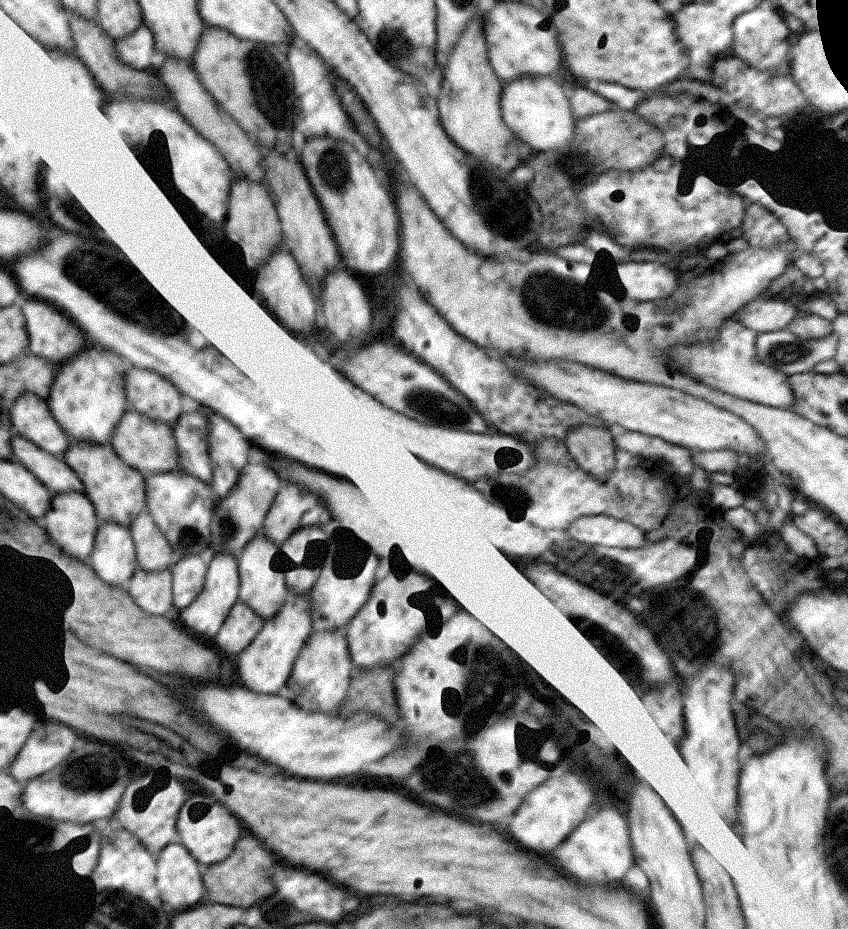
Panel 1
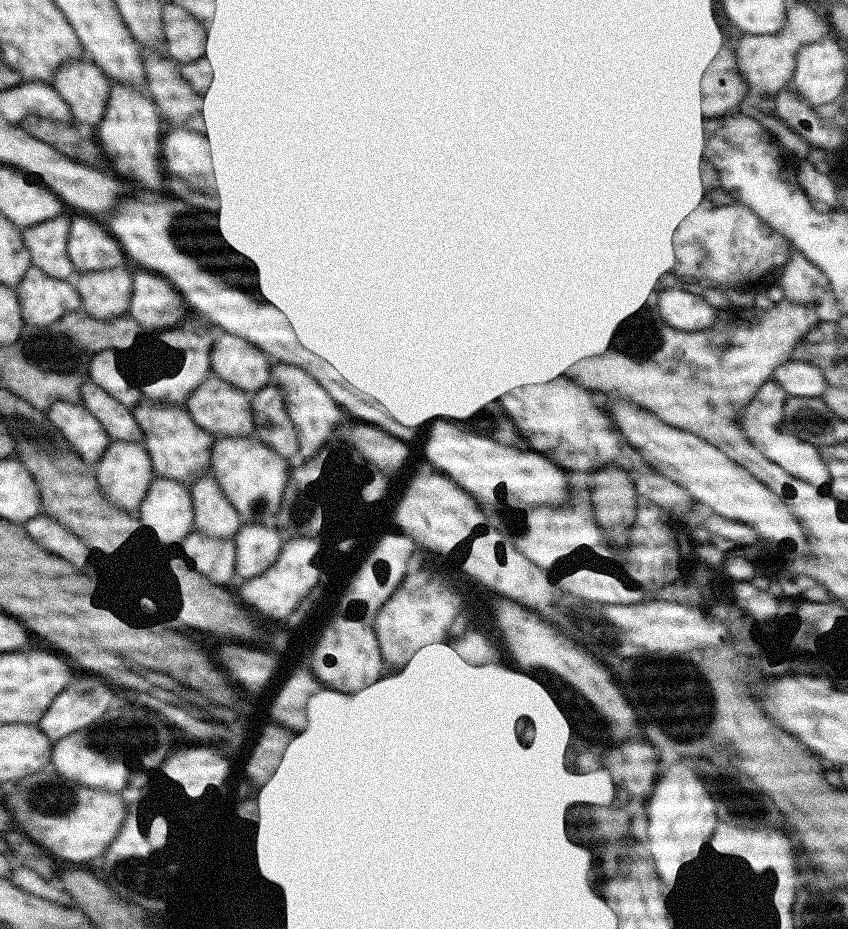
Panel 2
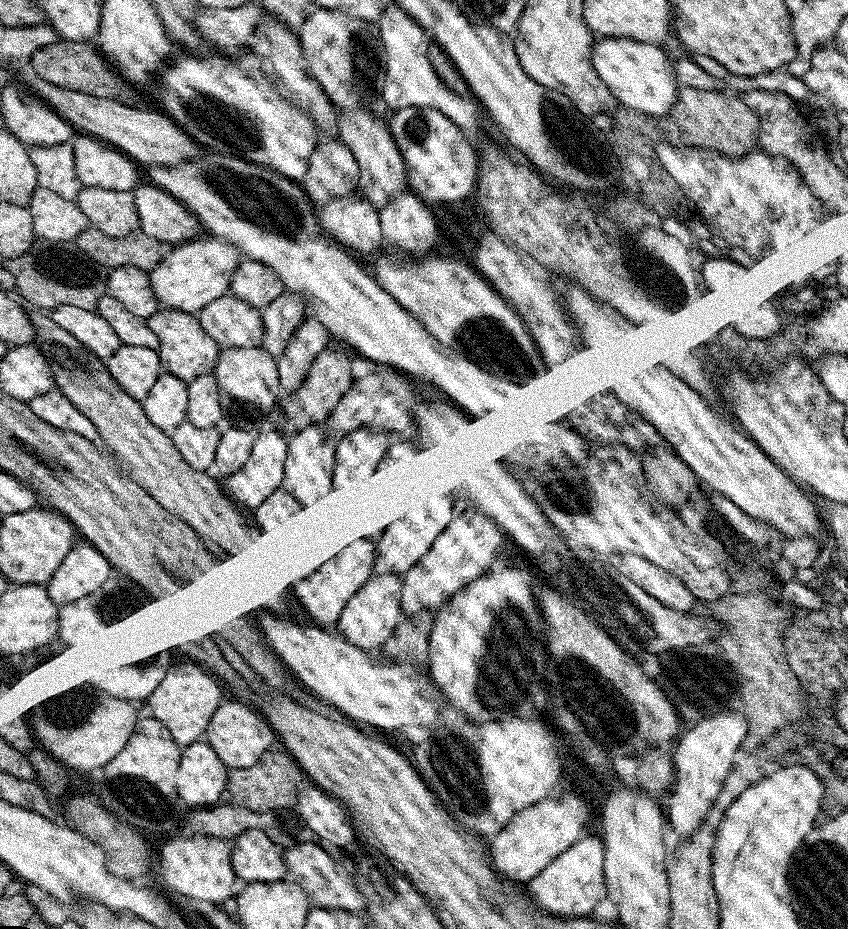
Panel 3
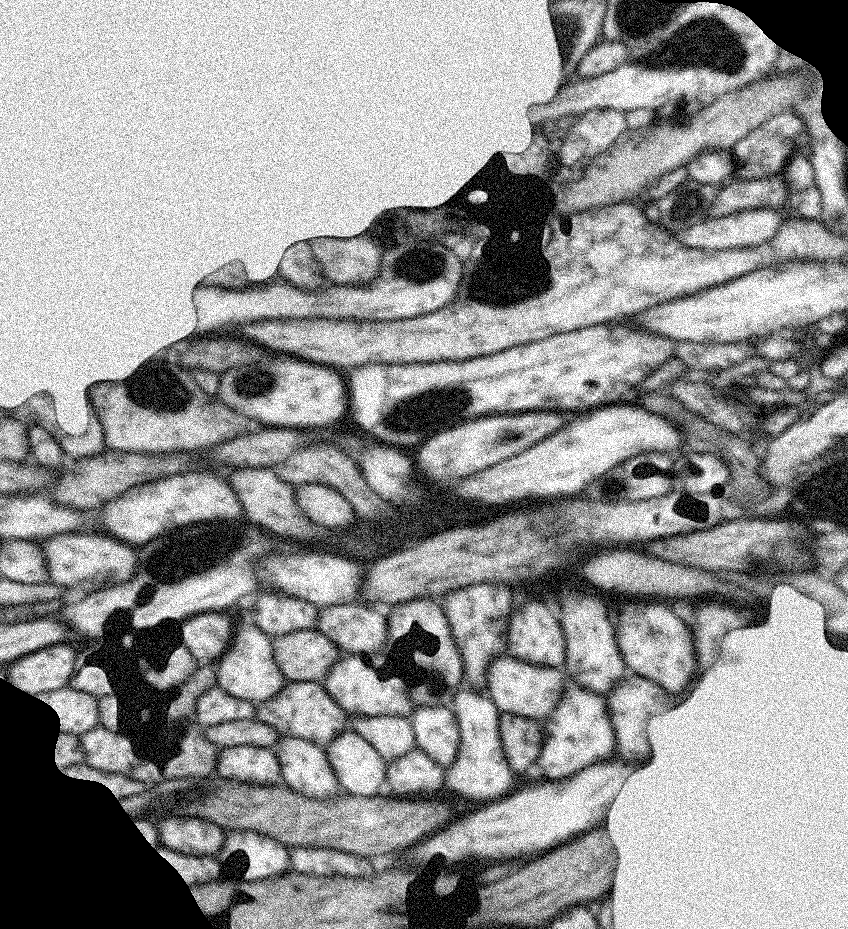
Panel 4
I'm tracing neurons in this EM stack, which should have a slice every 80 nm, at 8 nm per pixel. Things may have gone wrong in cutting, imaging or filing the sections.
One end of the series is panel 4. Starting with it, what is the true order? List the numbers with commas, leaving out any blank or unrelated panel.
4, 2, 1, 3

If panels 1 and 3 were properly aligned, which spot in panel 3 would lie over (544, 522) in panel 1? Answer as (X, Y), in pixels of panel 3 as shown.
(578, 532)

